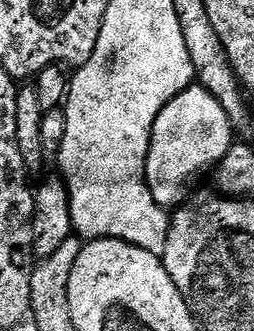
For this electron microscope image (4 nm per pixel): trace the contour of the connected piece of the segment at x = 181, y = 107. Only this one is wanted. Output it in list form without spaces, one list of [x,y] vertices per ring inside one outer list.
[[[192,84],[184,92],[180,92],[163,108],[154,125],[154,134],[150,137],[150,151],[146,157],[146,182],[150,185],[154,199],[164,208],[177,208],[187,201],[191,193],[190,185],[202,173],[213,171],[231,146],[235,145],[236,135],[224,108],[201,84]]]

